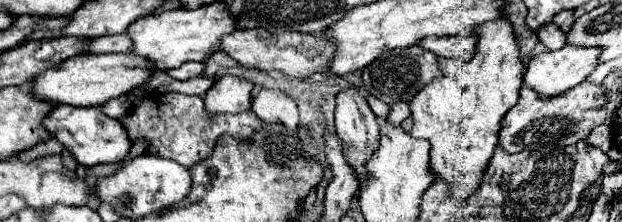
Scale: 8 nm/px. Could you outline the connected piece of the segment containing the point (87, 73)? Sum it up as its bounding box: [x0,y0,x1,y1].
[32,53,156,107]

